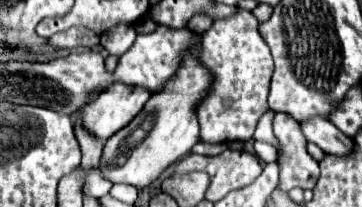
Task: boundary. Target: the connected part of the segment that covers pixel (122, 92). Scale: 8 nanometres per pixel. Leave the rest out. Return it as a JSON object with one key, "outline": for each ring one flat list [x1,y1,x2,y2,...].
{"outline":[[114,83,96,101,90,101,84,109,78,111,80,127,106,141,116,131,126,127,150,99,150,93,142,87,128,87,122,83]]}

